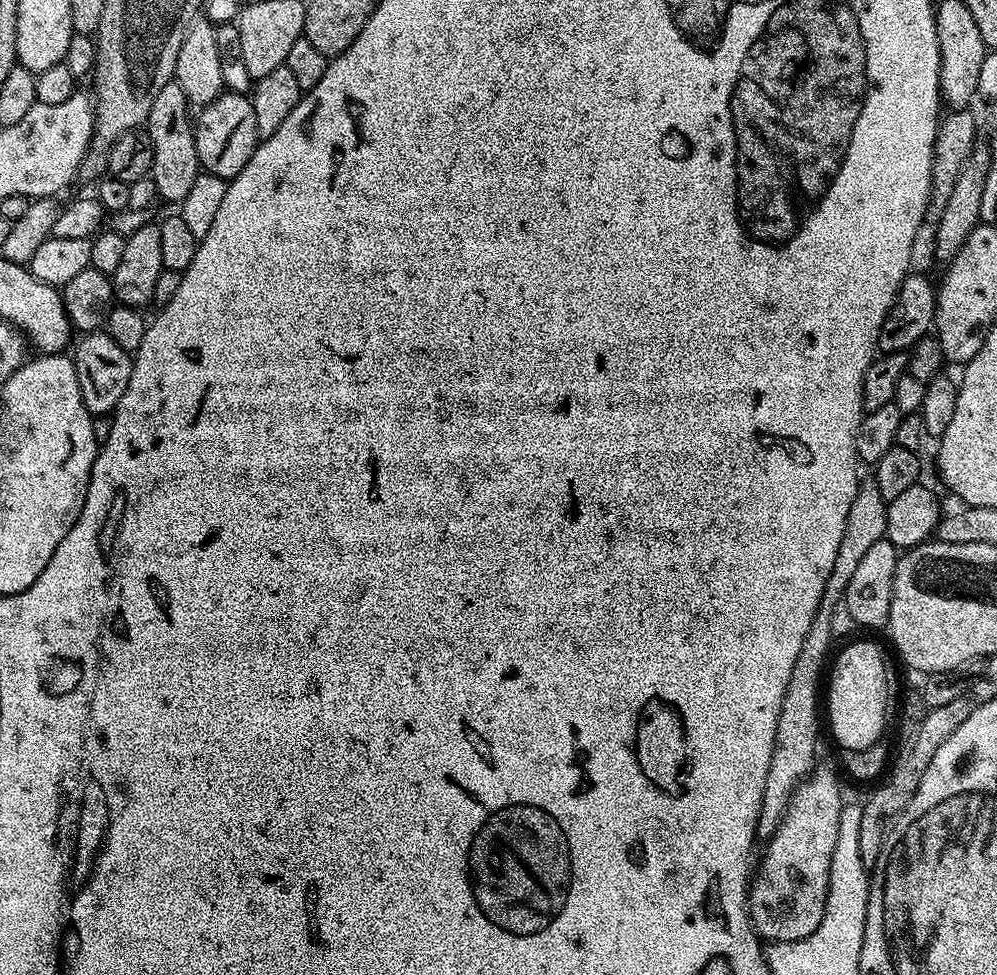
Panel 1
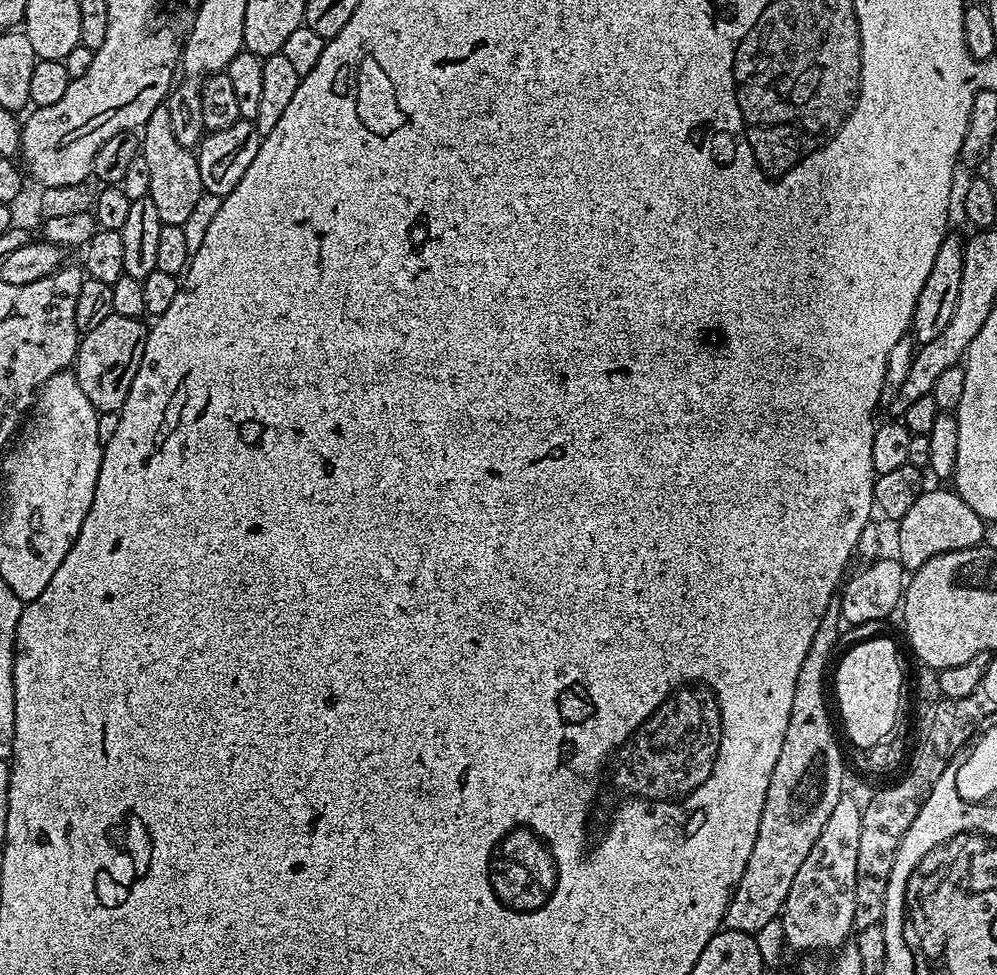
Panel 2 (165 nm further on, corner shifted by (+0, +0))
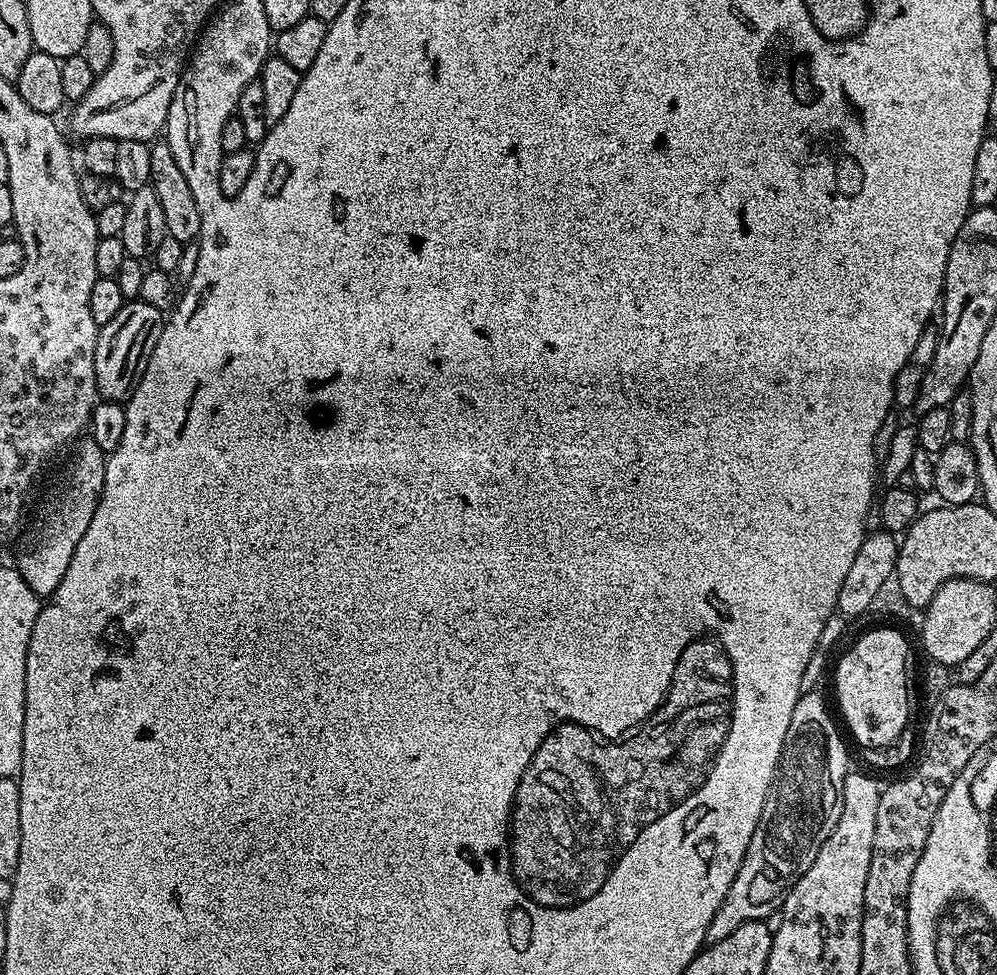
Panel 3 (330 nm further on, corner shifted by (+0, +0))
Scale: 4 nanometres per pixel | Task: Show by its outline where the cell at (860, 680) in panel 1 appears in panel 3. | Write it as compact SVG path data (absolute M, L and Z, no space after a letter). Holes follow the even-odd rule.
M876 628L873 632L868 632L865 636L860 636L852 644L852 649L840 660L840 665L836 668L836 700L840 703L840 712L844 715L843 727L848 727L847 735L857 740L864 747L864 750L873 748L884 748L888 744L893 744L895 740L901 739L905 735L904 727L908 724L908 640L896 628Z

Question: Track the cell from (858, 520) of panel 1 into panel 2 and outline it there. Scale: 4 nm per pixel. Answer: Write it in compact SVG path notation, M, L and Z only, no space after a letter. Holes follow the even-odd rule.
M833 602L826 614L822 614L814 642L810 642L810 650L802 661L802 670L798 670L794 706L790 706L790 722L786 726L786 738L782 738L782 754L778 754L778 762L774 762L774 774L770 774L758 838L754 838L750 862L746 862L746 870L742 870L742 878L724 915L724 928L754 934L762 930L766 922L779 917L790 894L794 874L798 874L802 862L806 862L810 846L818 842L822 826L826 826L834 806L838 806L845 791L844 760L840 757L840 744L836 741L836 732L828 717L830 700L824 697L824 675L830 672L828 659L836 648L840 626L840 605Z

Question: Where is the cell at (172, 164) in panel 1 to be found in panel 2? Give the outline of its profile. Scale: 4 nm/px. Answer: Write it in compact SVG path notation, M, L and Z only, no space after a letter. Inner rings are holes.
M167 106L154 110L154 114L150 114L150 118L144 123L140 136L140 150L150 170L150 190L147 196L158 209L161 224L183 226L205 190L202 186L202 174L198 170L196 152L184 148L182 142L174 138L174 126L170 124L170 110Z

